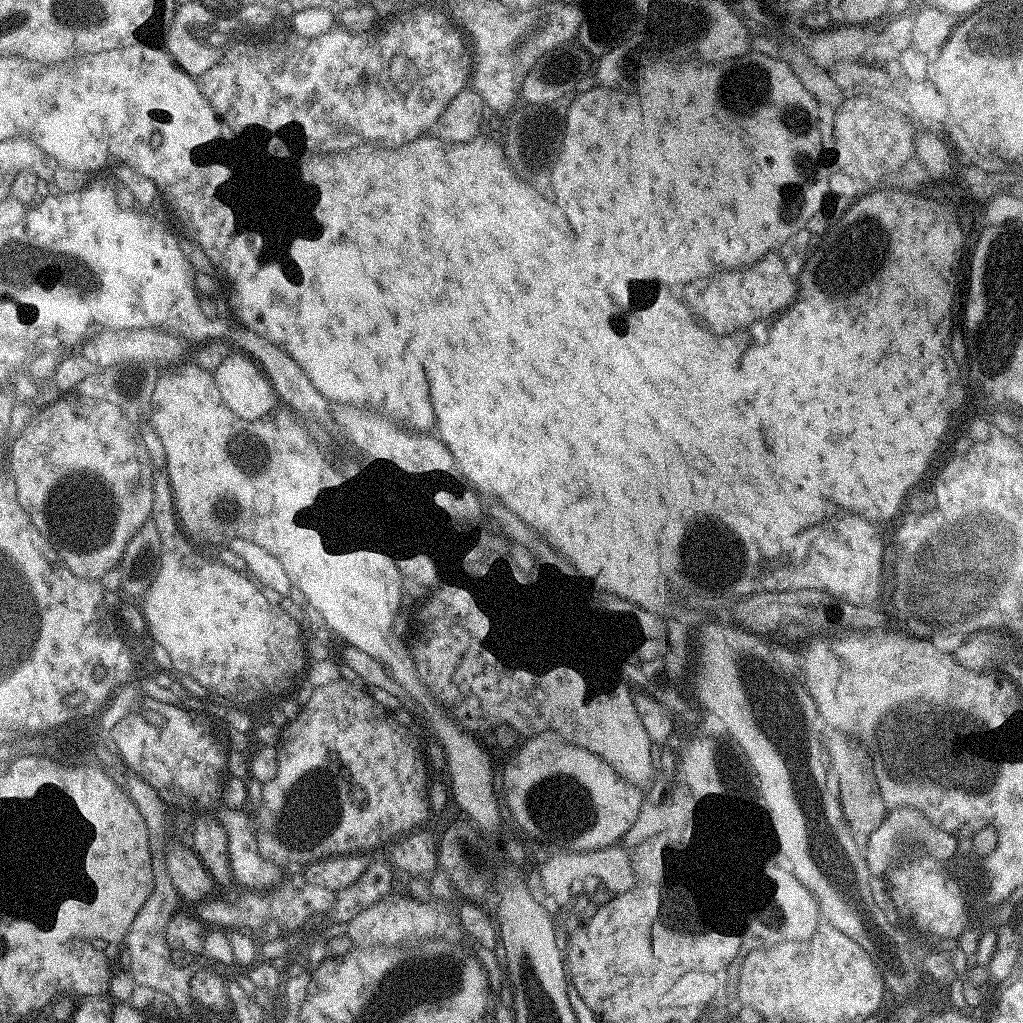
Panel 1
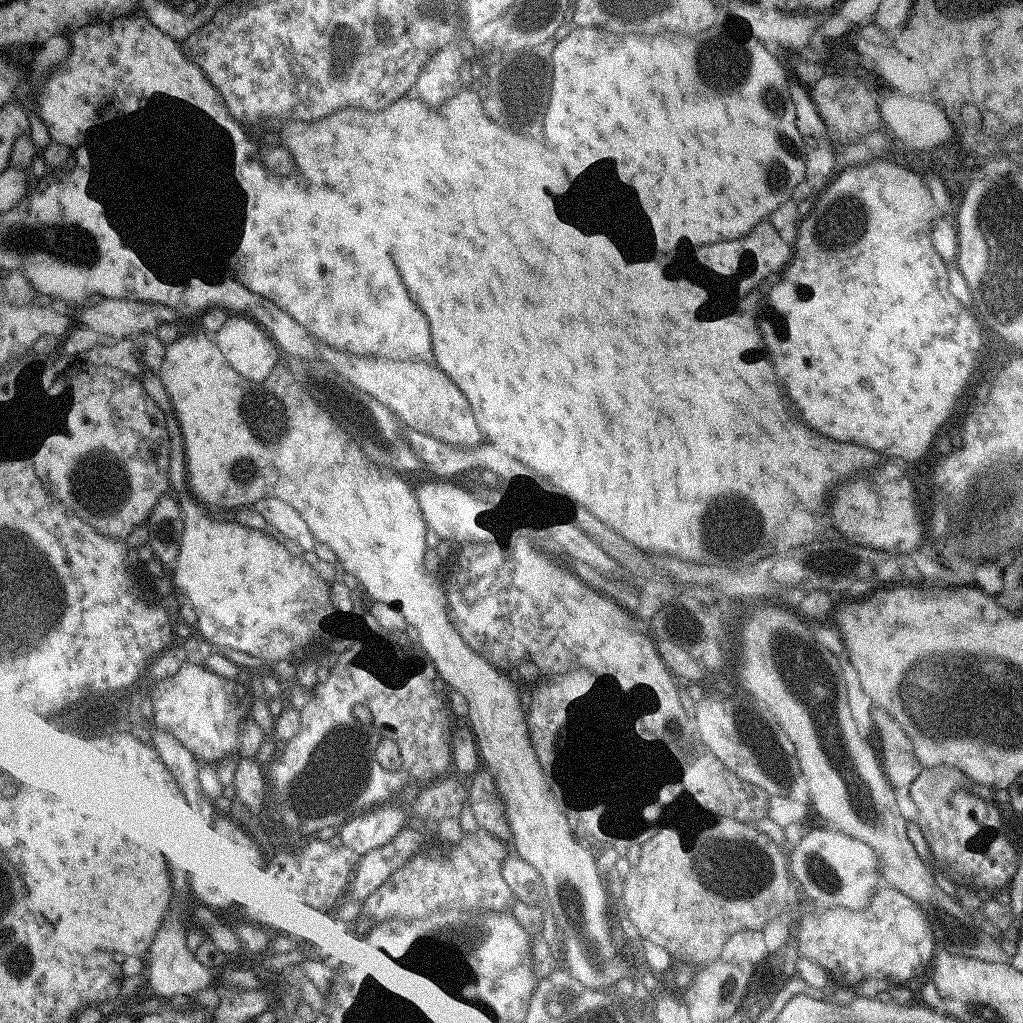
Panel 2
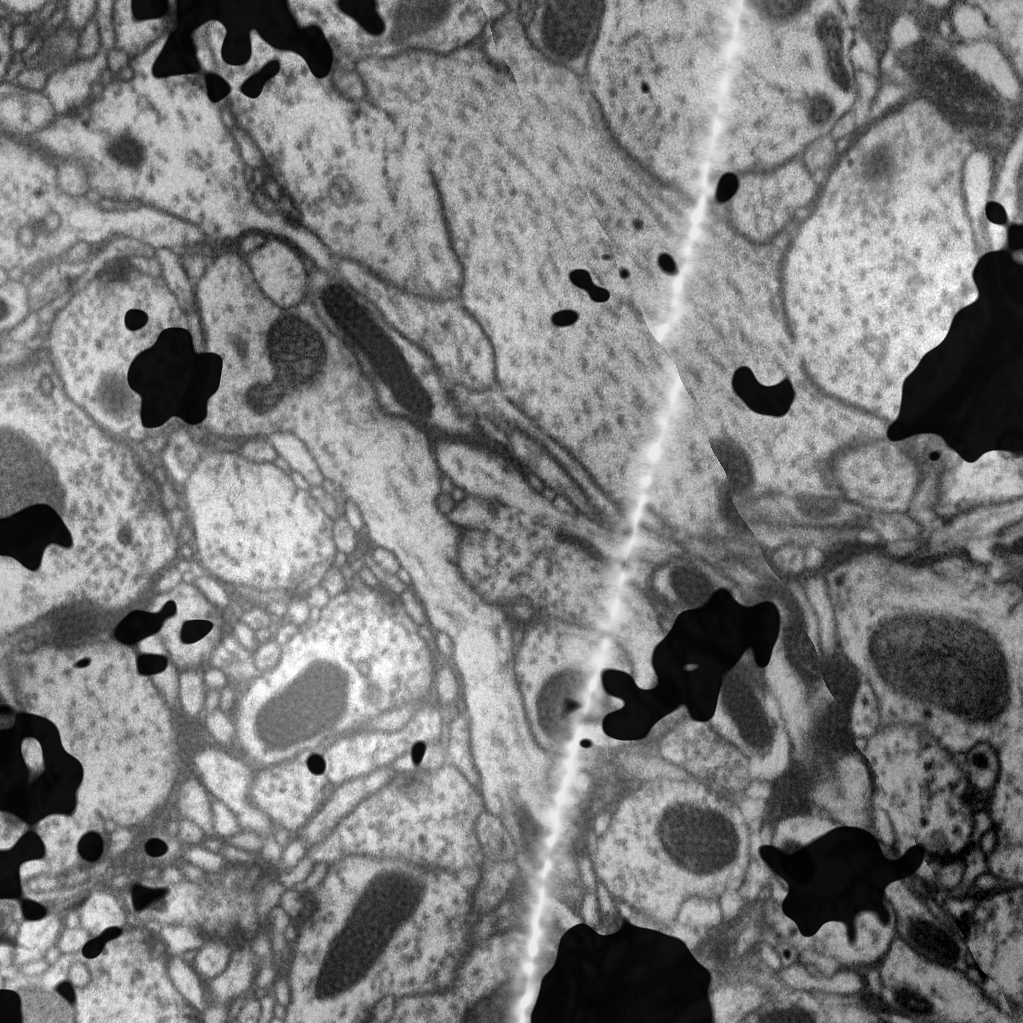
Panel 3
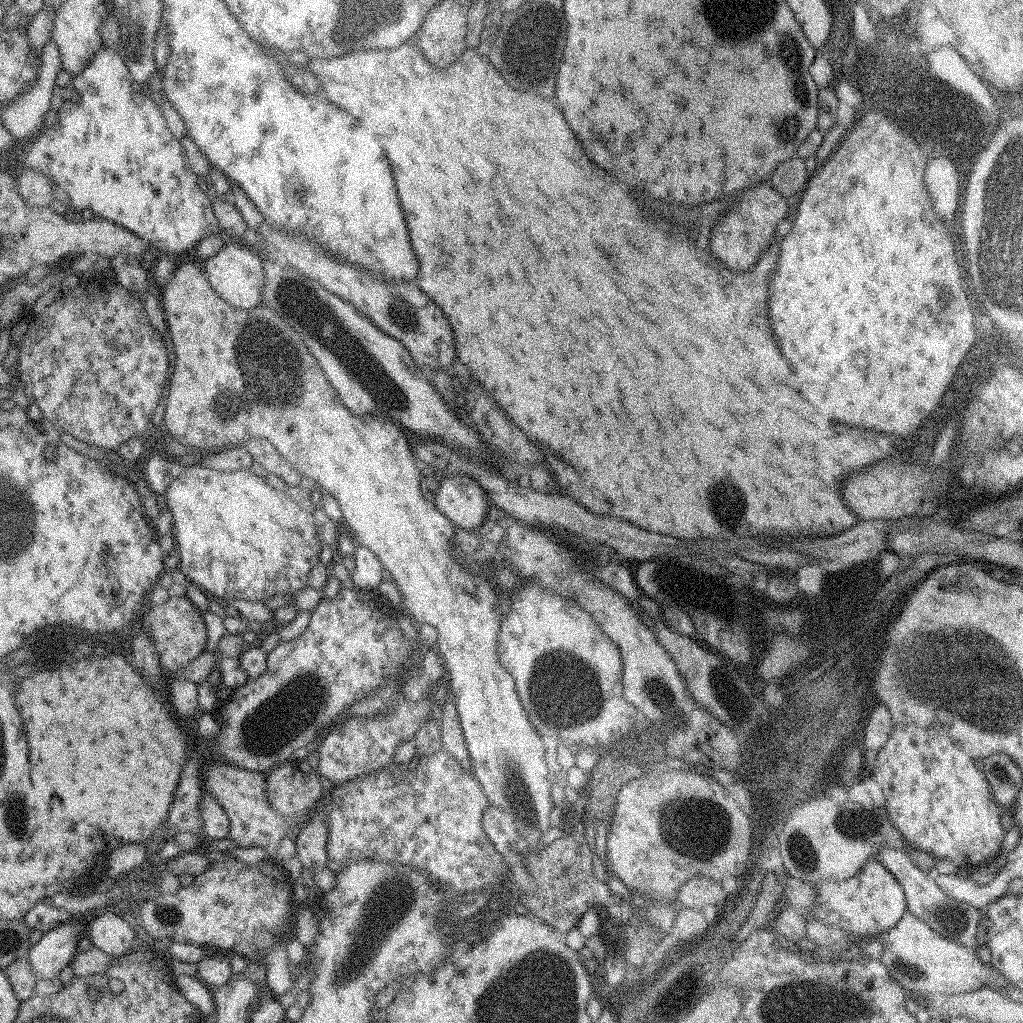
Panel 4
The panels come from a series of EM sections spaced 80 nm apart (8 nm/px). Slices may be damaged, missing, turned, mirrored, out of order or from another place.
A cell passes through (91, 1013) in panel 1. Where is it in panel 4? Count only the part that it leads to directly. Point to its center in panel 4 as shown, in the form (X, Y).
(110, 933)

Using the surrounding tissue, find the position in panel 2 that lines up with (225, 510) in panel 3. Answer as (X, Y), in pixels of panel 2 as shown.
(225, 584)

